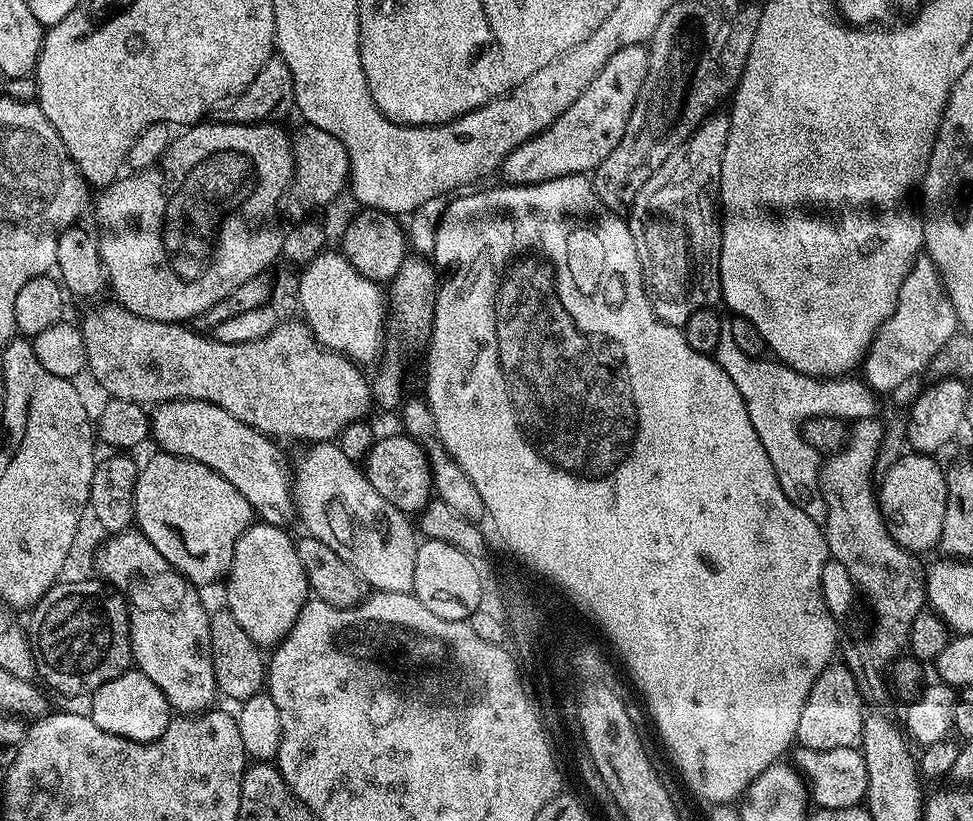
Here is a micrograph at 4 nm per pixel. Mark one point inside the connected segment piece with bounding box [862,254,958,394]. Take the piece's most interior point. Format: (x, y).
(923, 320)

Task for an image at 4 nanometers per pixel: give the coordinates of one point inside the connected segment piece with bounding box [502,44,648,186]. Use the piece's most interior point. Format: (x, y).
(577, 142)

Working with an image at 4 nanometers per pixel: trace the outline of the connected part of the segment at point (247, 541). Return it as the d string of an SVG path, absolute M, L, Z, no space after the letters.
M253 522L238 538L234 546L232 565L228 567L226 581L228 580L228 601L226 607L229 612L238 618L242 630L250 634L250 638L261 649L268 650L280 643L294 626L302 606L310 599L308 579L302 570L302 562L298 558L296 540L288 537L283 527L278 524L265 524Z

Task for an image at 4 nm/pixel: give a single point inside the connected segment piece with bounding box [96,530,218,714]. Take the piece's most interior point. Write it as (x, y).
(169, 627)

